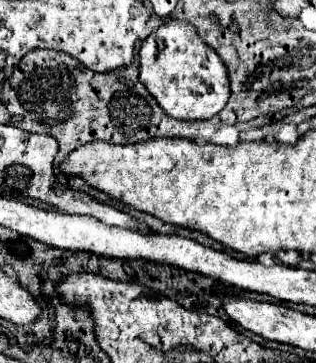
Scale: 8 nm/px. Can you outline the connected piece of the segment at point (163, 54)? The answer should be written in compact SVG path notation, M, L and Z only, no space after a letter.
M168 19L148 35L140 49L140 81L174 119L198 121L220 113L230 97L230 77L218 53L188 21Z

